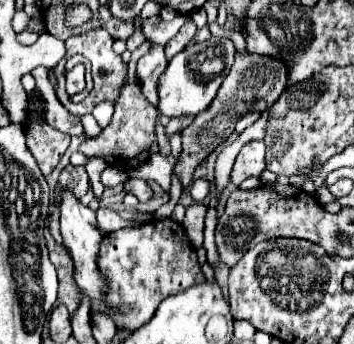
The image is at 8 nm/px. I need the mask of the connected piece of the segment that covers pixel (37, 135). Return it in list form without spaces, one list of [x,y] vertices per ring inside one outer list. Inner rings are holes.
[[[26,116],[22,126],[24,126],[28,148],[32,150],[34,158],[38,160],[42,174],[48,176],[60,162],[62,154],[66,152],[66,148],[70,144],[70,136],[54,130],[44,118]]]

